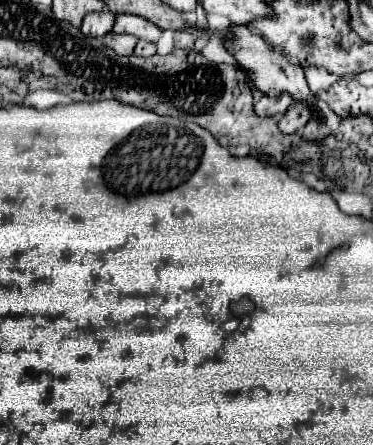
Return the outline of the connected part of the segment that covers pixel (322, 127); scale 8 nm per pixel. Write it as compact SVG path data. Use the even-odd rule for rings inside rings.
M311 117L309 119L309 123L305 125L305 129L303 129L303 137L307 139L307 141L319 141L319 139L323 139L325 135L327 135L327 123L323 121L323 119L319 119L319 117Z

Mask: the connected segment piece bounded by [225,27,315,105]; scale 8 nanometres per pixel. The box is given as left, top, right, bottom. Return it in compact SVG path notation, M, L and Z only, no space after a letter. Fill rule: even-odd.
M233 27L227 31L227 35L229 35L229 39L225 39L225 47L237 57L241 69L245 69L249 73L249 81L257 89L261 89L265 95L277 95L279 91L289 91L289 95L293 95L293 99L305 99L309 105L313 105L315 95L307 87L301 67L291 65L281 53L273 51L273 47L269 43L265 43L261 37L251 35L247 27Z

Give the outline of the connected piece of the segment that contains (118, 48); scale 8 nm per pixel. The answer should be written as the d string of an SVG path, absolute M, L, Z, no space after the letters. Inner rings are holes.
M109 33L103 37L105 45L111 47L117 55L131 55L135 45L137 45L137 39L133 35L117 35L117 33Z

